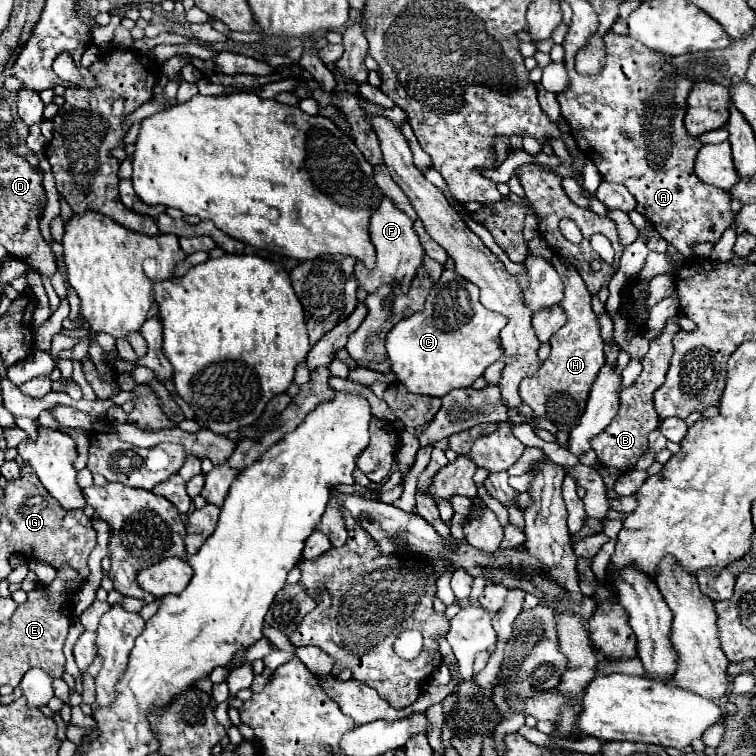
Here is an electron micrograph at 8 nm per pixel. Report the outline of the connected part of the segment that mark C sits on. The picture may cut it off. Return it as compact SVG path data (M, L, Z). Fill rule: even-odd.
M445 269L441 279L433 285L425 301L425 309L421 313L415 313L399 321L387 333L385 347L387 347L387 355L389 355L397 381L405 385L407 391L417 395L429 395L429 397L445 397L453 389L471 387L471 383L479 379L491 363L501 359L503 351L501 351L499 333L505 327L505 323L507 319L503 319L503 315L495 315L493 311L487 311L479 303L479 289L473 283L465 281L453 269Z

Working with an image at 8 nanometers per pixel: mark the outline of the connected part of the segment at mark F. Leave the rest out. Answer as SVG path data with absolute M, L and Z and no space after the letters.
M387 197L381 201L377 213L371 217L371 225L369 225L369 235L371 235L371 243L375 245L377 249L377 265L375 269L367 271L363 267L363 263L357 263L355 265L355 279L359 283L359 287L367 293L375 293L381 285L389 285L389 283L401 283L403 287L403 293L409 291L409 285L415 277L415 271L417 267L421 265L421 259L425 255L419 239L417 239L417 233L413 231L413 221L403 213L399 211Z

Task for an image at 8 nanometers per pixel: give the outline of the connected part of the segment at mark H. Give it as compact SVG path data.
M553 257L551 263L565 285L565 297L559 305L567 313L567 323L551 337L549 341L551 355L547 357L547 361L543 361L535 377L523 379L519 395L523 403L527 403L537 417L553 421L561 431L571 431L571 427L579 423L585 411L591 385L599 369L605 365L605 355L603 355L603 339L599 335L599 323L591 309L591 293L587 291L581 275L565 259Z

